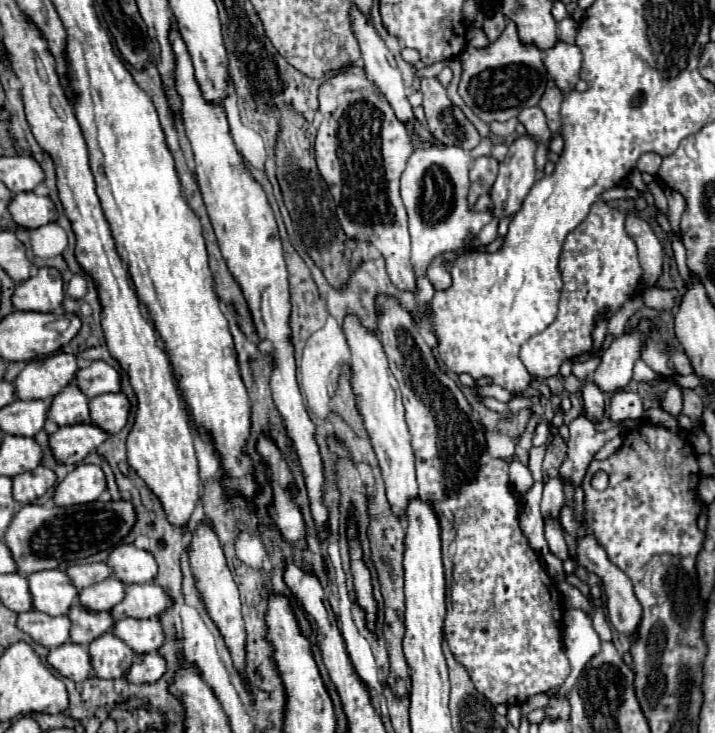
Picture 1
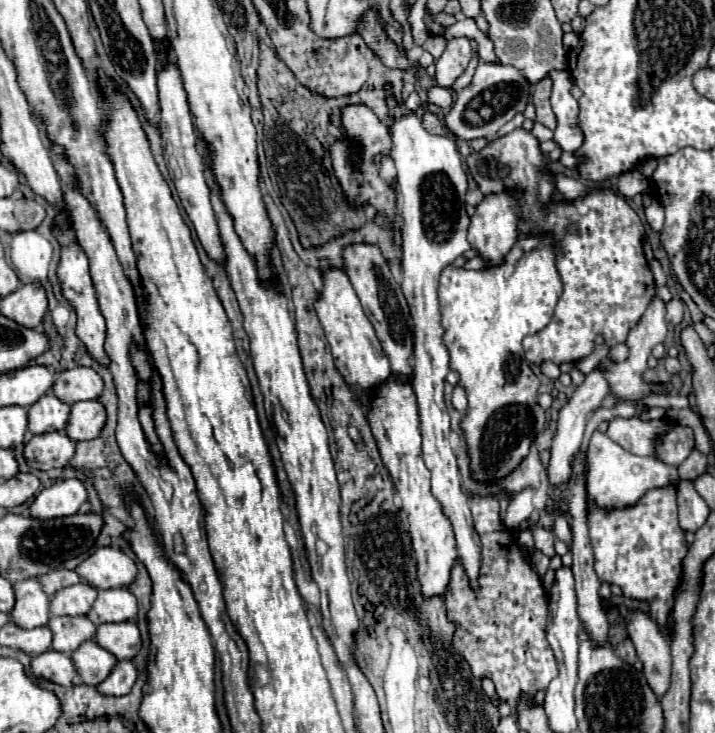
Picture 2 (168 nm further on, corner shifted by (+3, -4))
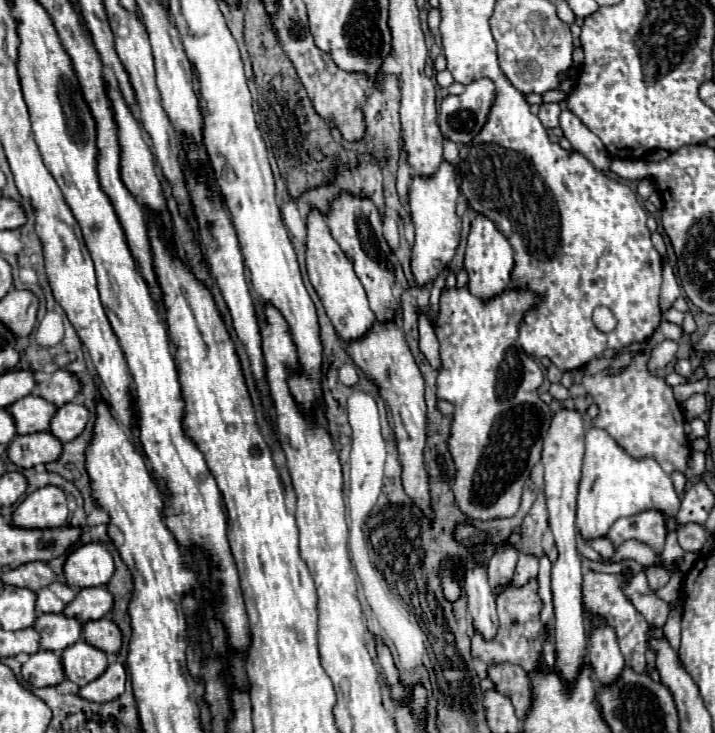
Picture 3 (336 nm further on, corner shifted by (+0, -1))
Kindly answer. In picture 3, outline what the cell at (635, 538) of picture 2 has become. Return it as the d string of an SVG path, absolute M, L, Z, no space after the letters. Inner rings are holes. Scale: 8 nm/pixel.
M647 510L647 512L635 514L635 516L617 520L613 524L613 528L609 530L607 538L615 546L619 546L625 540L635 538L635 540L651 544L657 552L661 552L665 546L665 534L667 534L667 530L665 530L663 514L657 510Z

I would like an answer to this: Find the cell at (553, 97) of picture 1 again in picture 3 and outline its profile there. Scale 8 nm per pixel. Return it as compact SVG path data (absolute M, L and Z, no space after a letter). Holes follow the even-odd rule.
M541 104L539 120L545 128L557 128L559 126L559 114L561 114L559 104Z

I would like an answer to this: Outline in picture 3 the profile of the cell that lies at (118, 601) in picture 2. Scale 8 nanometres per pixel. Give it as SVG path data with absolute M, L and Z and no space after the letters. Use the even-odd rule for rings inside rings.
M97 586L79 590L61 614L67 614L69 618L79 618L79 622L89 622L107 616L111 608L113 608L113 596L107 592L105 586Z

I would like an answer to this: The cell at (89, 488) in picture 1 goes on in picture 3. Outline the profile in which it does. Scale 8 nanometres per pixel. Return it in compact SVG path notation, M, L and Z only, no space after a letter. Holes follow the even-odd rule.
M45 486L29 494L11 514L11 526L59 528L67 524L67 494L57 486Z

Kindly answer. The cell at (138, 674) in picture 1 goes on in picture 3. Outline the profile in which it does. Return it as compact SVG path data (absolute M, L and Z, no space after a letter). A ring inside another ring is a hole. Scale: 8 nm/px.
M111 662L107 670L87 686L79 688L77 694L89 702L111 702L125 690L125 668L119 662Z

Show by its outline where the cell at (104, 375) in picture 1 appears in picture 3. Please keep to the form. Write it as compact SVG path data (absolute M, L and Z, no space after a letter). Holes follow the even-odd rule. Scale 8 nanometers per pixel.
M57 370L47 380L37 382L35 394L39 394L41 398L47 398L47 402L51 402L55 406L63 406L77 396L79 386L81 384L73 374L69 374L65 370Z

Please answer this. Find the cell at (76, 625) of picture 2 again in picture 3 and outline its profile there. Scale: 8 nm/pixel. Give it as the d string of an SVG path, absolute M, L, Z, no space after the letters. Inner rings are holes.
M39 614L35 620L35 630L39 630L41 648L61 652L81 638L83 624L63 614Z

